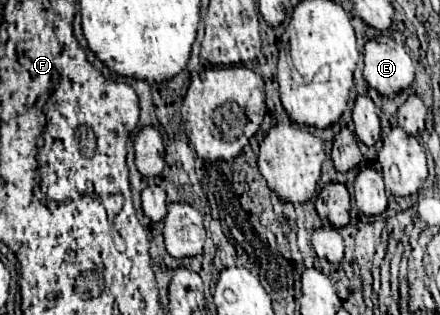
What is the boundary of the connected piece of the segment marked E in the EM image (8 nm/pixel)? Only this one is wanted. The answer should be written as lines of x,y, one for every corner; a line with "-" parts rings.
378,35
366,43
364,79
380,95
396,95
414,81
414,63
392,37

